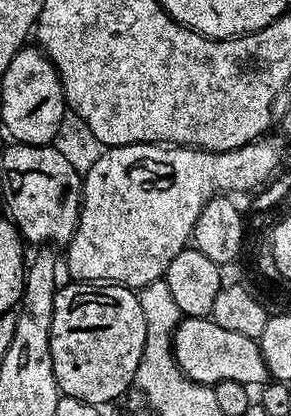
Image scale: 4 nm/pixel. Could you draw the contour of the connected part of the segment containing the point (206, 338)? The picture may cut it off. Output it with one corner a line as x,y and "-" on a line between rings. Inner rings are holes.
210,317
183,318
174,331
174,356
185,375
197,383
213,385
220,381
240,381
262,385
268,379
261,342
244,337
244,333
232,333
232,329
220,329

